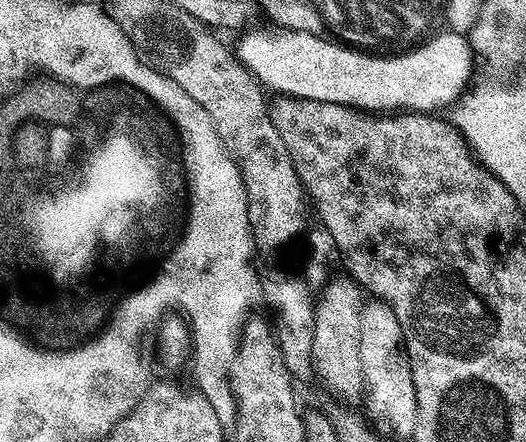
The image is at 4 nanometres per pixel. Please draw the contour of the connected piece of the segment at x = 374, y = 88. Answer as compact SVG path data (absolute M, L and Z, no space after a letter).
M266 26L255 27L240 37L237 59L268 92L280 91L283 97L336 103L363 113L395 113L400 109L431 113L434 107L454 104L473 72L468 36L450 29L414 49L387 55L391 53L368 53L331 37L323 39L322 34Z

